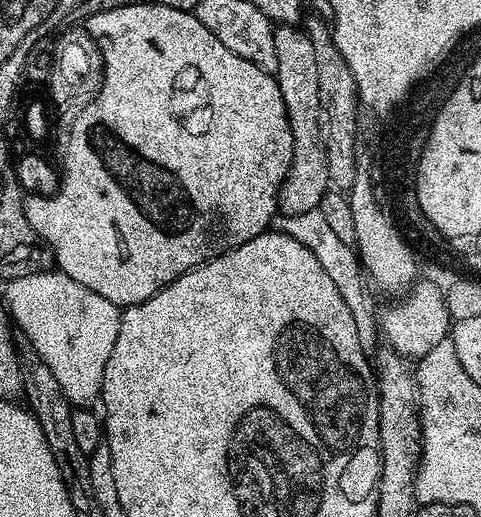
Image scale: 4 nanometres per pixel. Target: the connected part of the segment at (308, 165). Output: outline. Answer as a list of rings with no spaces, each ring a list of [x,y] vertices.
[[[278,24],[273,30],[275,59],[279,83],[279,95],[283,95],[283,107],[287,107],[287,119],[291,123],[293,154],[291,167],[277,196],[280,216],[303,215],[303,211],[318,208],[320,199],[331,189],[329,184],[329,159],[323,140],[323,114],[319,103],[319,71],[315,63],[315,47],[308,32],[294,25]]]

